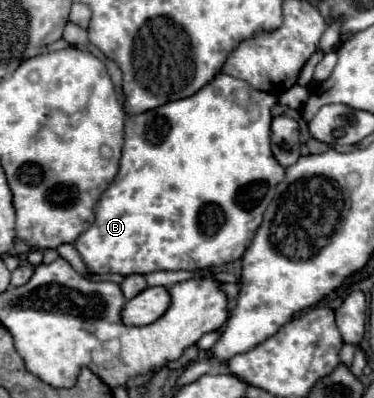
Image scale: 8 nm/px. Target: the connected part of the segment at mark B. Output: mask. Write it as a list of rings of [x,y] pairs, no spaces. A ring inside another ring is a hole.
[[[217,74],[209,84],[205,84],[205,88],[197,90],[189,98],[173,100],[169,104],[163,104],[161,108],[137,116],[129,116],[125,122],[125,144],[123,144],[119,174],[95,206],[95,222],[75,242],[75,248],[79,250],[85,264],[89,266],[89,272],[97,272],[97,274],[111,272],[111,274],[129,276],[129,274],[149,274],[157,270],[205,270],[205,268],[219,268],[227,262],[241,258],[247,246],[251,244],[255,230],[261,224],[265,208],[273,200],[275,186],[285,178],[285,168],[281,168],[281,164],[277,164],[277,160],[271,154],[271,106],[275,102],[277,98],[269,92],[251,90],[251,86],[245,84],[243,80],[231,78],[227,74]]]

